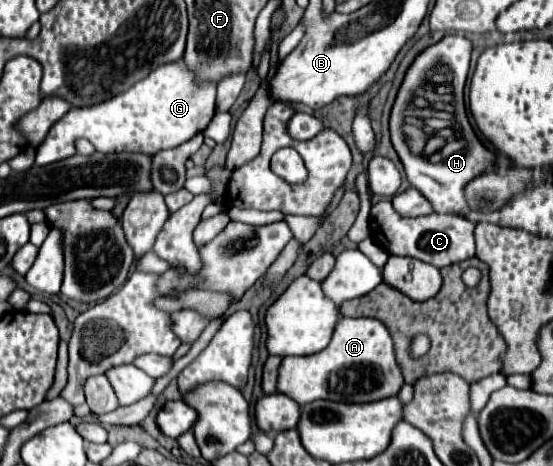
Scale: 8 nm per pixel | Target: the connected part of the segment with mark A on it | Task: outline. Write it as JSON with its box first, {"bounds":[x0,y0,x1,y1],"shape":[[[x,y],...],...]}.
{"bounds":[278,318,404,404],"shape":[[[340,318],[328,348],[312,356],[284,358],[278,380],[278,392],[292,396],[300,404],[320,398],[340,402],[384,400],[396,396],[402,386],[404,376],[396,362],[392,334],[376,318]]]}

